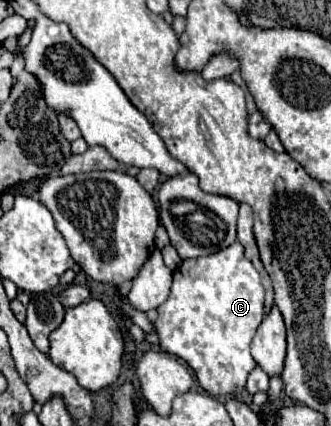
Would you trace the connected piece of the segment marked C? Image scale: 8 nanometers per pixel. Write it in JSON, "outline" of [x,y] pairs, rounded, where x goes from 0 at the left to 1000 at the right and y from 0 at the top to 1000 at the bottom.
{"outline":[[[722,568],[631,601],[553,610],[547,624],[523,638],[517,690],[474,723],[474,732],[480,742],[462,765],[480,789],[480,817],[505,831],[559,845],[571,864],[589,873],[601,906],[625,925],[650,934],[686,934],[740,915],[746,883],[776,859],[752,831],[752,812],[801,737],[795,737],[795,671],[782,657],[782,638],[734,601],[734,577]]]}

